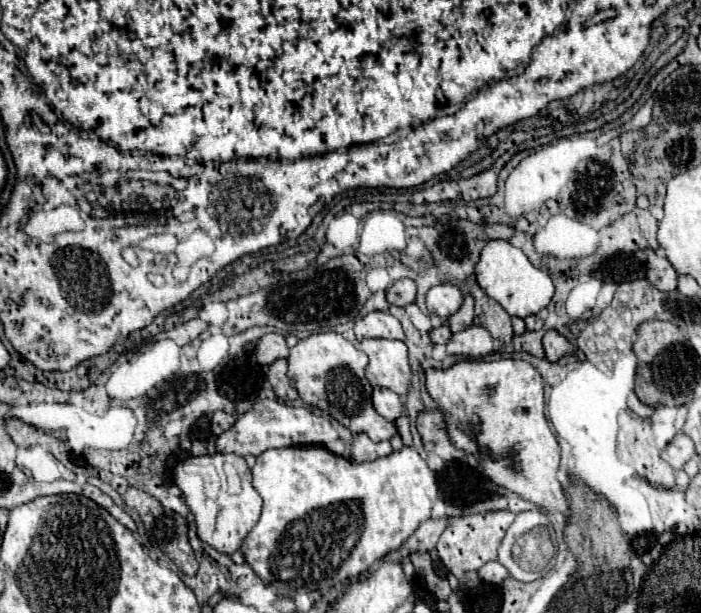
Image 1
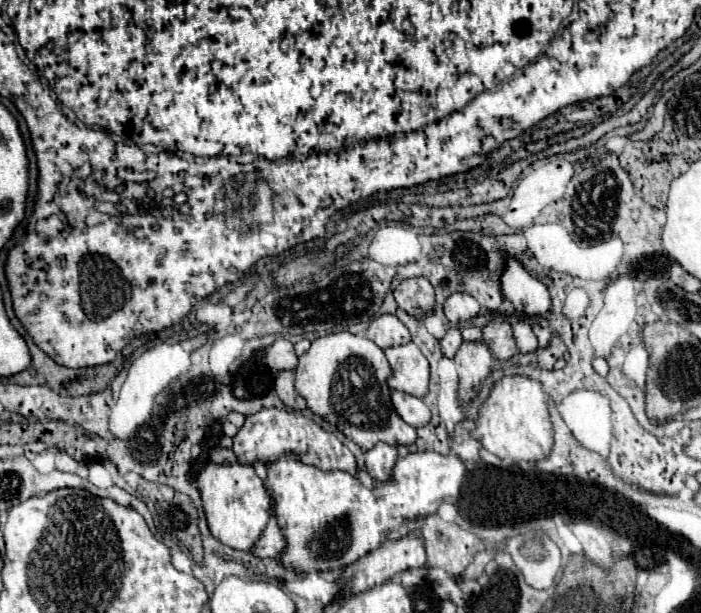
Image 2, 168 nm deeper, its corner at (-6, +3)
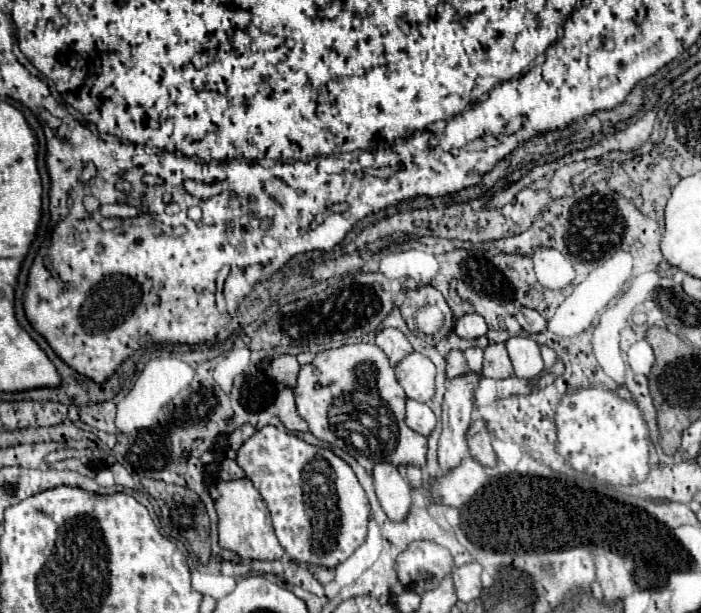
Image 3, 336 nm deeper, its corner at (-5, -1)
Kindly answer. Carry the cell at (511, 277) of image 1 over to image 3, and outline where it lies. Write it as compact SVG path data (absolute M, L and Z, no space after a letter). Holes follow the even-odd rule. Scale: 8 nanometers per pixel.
M522 306L518 312L516 312L516 320L518 324L526 330L526 332L542 332L546 328L546 320L540 312L536 312L534 308L528 308L528 306Z

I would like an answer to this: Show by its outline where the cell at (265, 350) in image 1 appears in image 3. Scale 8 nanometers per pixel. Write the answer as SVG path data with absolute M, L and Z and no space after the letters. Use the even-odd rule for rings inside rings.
M282 354L278 358L272 360L272 364L266 370L269 377L276 380L280 386L296 386L296 378L298 378L298 370L300 364L296 362L296 356L290 354Z

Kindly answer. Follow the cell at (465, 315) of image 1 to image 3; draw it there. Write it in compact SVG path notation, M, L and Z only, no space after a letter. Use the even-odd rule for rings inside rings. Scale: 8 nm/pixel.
M474 346L474 348L468 348L464 354L468 360L468 368L474 372L480 372L482 370L482 350L478 346Z

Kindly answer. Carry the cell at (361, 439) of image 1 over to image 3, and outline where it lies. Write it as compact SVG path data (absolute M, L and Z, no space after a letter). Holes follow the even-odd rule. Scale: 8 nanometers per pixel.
M378 462L372 470L376 496L390 520L404 520L412 506L412 492L398 468L388 462Z

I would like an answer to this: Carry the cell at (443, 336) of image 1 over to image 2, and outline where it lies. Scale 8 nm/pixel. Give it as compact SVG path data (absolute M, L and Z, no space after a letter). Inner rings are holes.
M451 328L447 334L445 334L445 338L441 340L441 350L443 350L443 356L447 356L447 358L453 358L455 356L455 352L459 350L459 346L461 346L461 332L457 330L457 328Z

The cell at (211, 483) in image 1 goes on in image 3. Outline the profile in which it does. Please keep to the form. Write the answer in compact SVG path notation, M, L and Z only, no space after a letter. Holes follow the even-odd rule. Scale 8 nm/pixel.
M232 480L232 482L218 482L216 490L220 492L218 500L214 502L218 514L218 542L222 548L236 552L242 558L252 560L280 560L284 550L274 534L270 512L266 502L262 500L258 488L248 480Z

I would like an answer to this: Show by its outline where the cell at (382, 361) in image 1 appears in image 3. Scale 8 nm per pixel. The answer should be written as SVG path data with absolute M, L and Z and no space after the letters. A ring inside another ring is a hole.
M410 352L396 364L396 378L404 388L406 396L416 402L428 402L434 396L434 374L436 368L424 354Z

